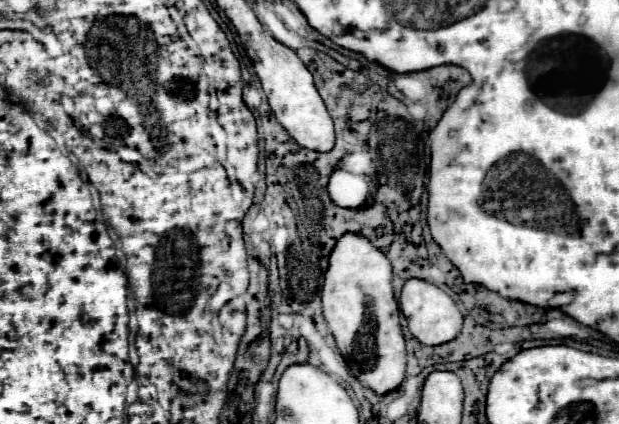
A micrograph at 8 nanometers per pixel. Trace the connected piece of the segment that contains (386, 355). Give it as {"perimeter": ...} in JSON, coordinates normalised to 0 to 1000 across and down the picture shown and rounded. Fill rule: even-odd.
{"perimeter":[[[583,550],[551,554],[544,564],[544,578],[538,583],[538,597],[532,601],[532,634],[525,639],[519,710],[522,710],[522,748],[567,880],[606,927],[638,922],[654,889],[654,800],[645,767],[645,724],[635,700],[635,630],[628,625],[622,597],[616,597]]]}

